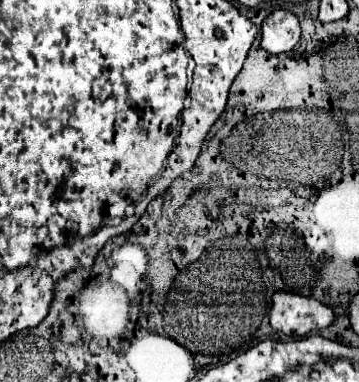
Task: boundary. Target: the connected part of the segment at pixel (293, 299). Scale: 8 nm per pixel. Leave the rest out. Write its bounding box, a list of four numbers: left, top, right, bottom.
[270,291,334,337]

